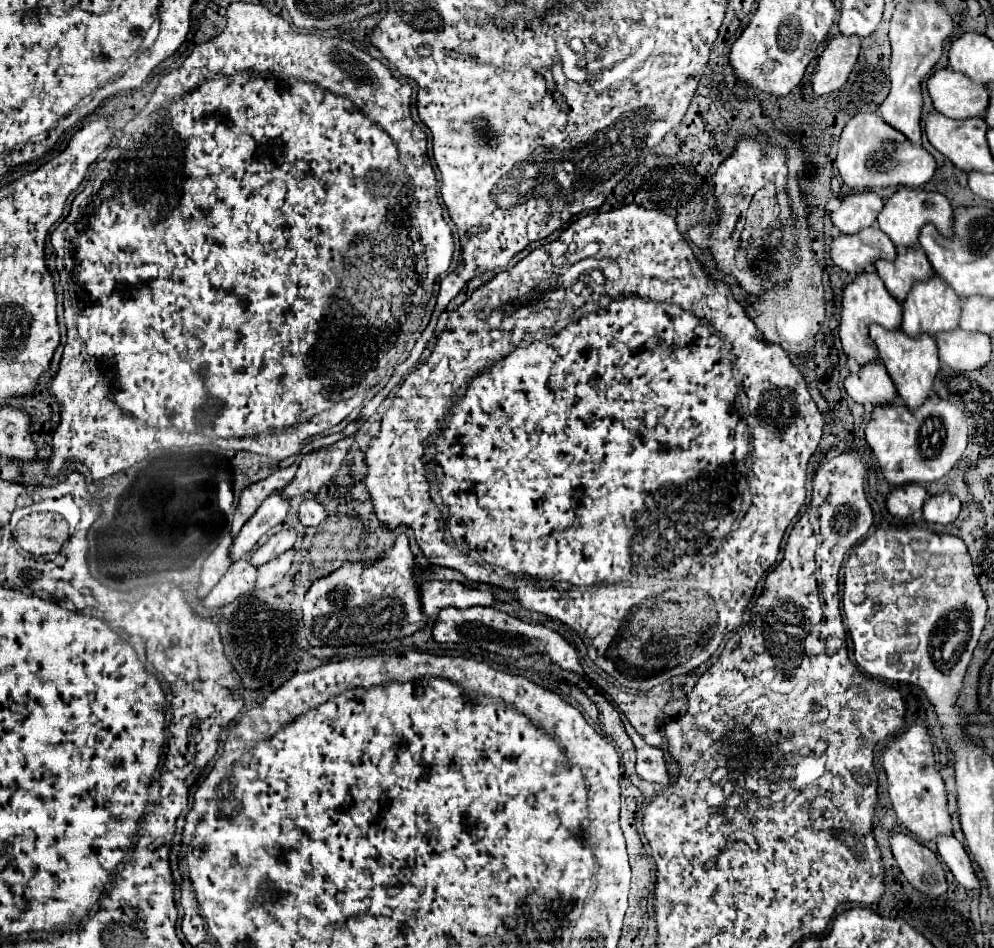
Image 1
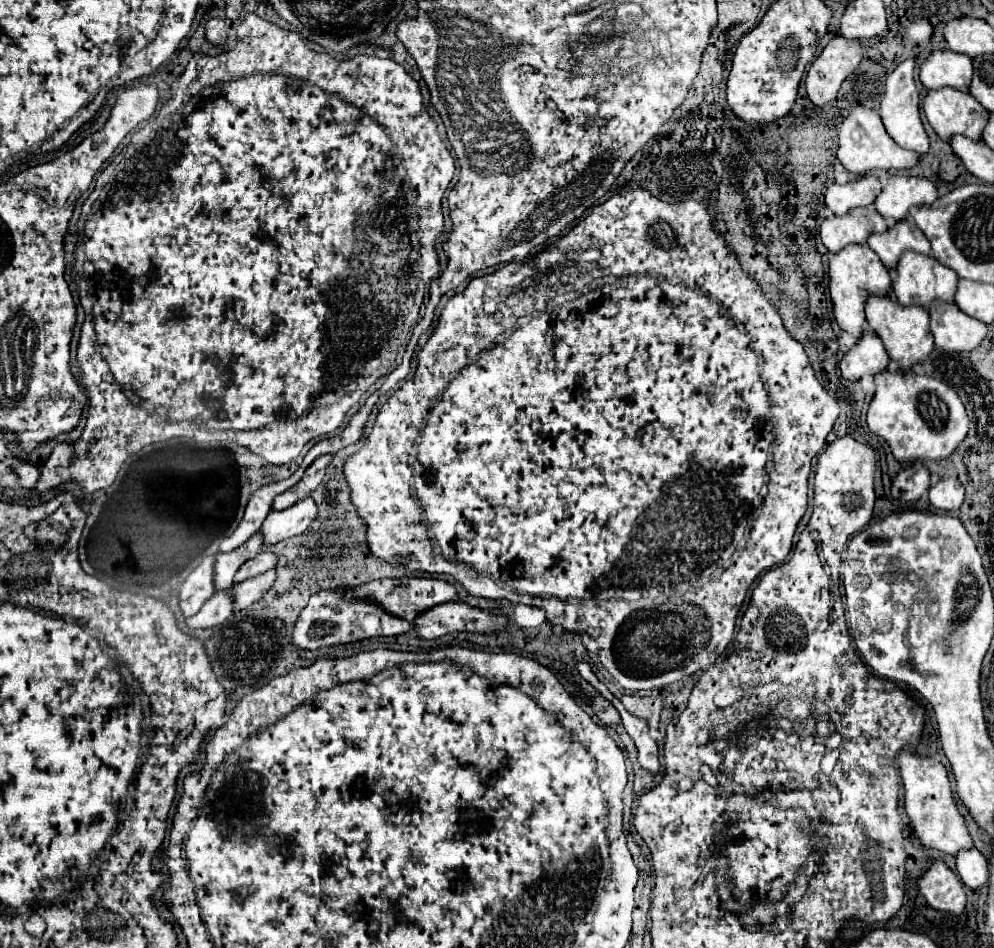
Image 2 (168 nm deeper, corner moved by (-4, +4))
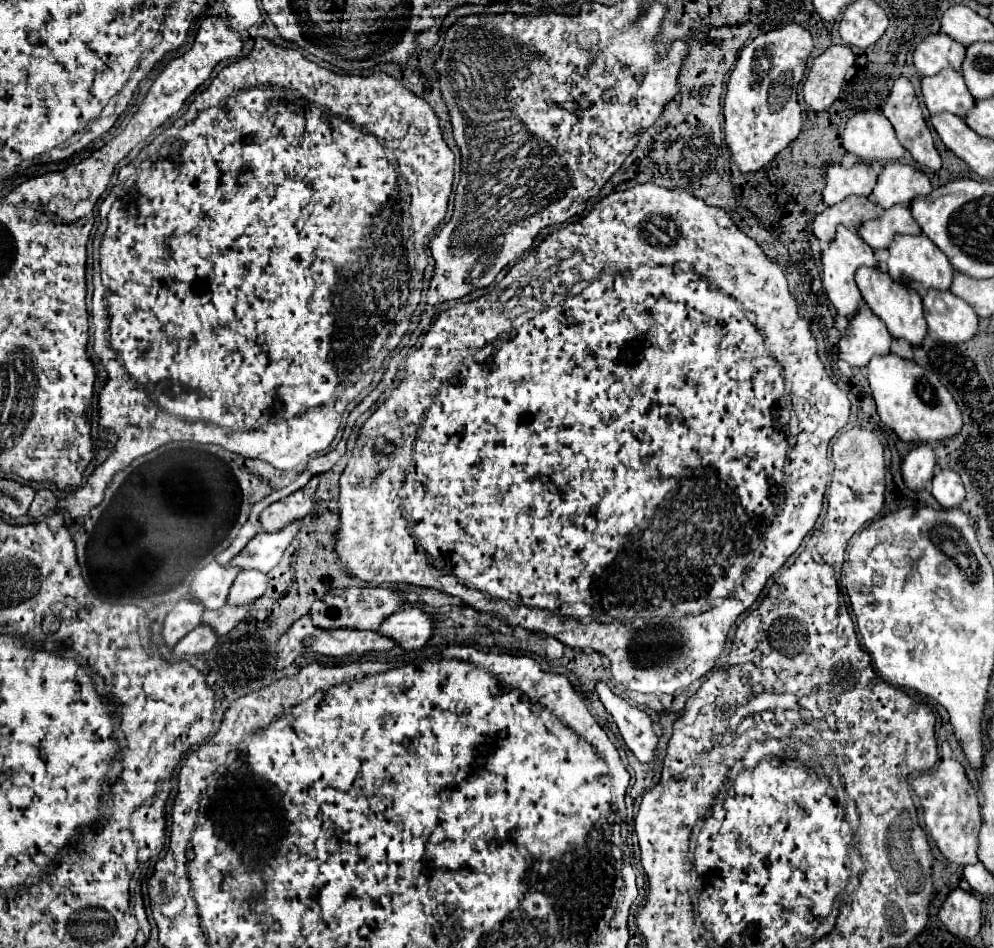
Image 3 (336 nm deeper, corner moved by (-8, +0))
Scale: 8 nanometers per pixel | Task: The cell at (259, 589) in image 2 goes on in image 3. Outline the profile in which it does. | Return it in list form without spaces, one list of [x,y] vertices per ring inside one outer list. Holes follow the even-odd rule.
[[[222,606],[220,610],[206,610],[202,614],[200,624],[210,626],[218,638],[228,634],[236,624],[242,622],[242,618],[250,612],[252,606]]]

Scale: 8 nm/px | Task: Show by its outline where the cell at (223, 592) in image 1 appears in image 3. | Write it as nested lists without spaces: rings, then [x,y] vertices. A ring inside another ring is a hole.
[[[198,626],[198,628],[194,628],[190,634],[186,634],[184,638],[182,638],[182,642],[178,642],[176,646],[174,646],[174,656],[178,656],[178,658],[184,658],[184,656],[198,656],[198,654],[206,654],[206,652],[210,652],[212,648],[214,648],[214,644],[216,644],[216,634],[210,630],[210,628],[206,628],[206,626]]]

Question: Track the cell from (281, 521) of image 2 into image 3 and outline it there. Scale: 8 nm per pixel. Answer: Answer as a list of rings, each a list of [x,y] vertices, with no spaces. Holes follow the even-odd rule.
[[[302,520],[292,522],[290,526],[274,532],[274,534],[258,532],[246,544],[246,548],[230,562],[230,566],[238,568],[240,572],[244,572],[244,570],[258,570],[258,572],[264,572],[264,574],[270,572],[280,562],[284,550],[288,548],[292,538],[298,534],[300,526],[302,526]]]

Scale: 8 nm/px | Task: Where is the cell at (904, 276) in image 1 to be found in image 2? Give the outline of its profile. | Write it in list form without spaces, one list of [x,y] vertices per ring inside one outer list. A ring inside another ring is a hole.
[[[912,218],[896,222],[896,226],[892,226],[886,234],[872,234],[872,238],[868,238],[868,246],[880,256],[888,270],[896,268],[896,262],[904,250],[930,254],[930,242],[922,230],[918,230]]]

